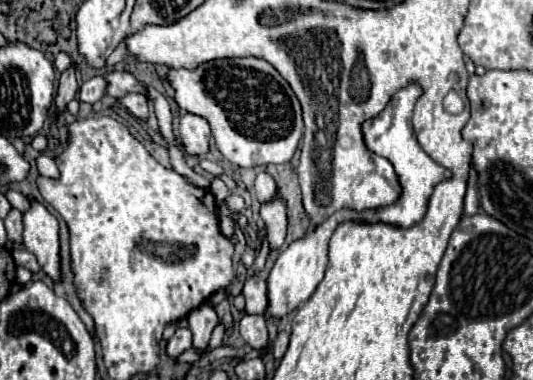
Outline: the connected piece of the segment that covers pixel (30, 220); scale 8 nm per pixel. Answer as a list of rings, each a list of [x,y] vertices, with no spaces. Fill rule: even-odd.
[[[32,195],[26,197],[30,207],[22,213],[24,221],[24,245],[30,253],[36,255],[40,267],[54,281],[60,279],[60,245],[58,245],[58,221],[56,217],[40,205]]]

